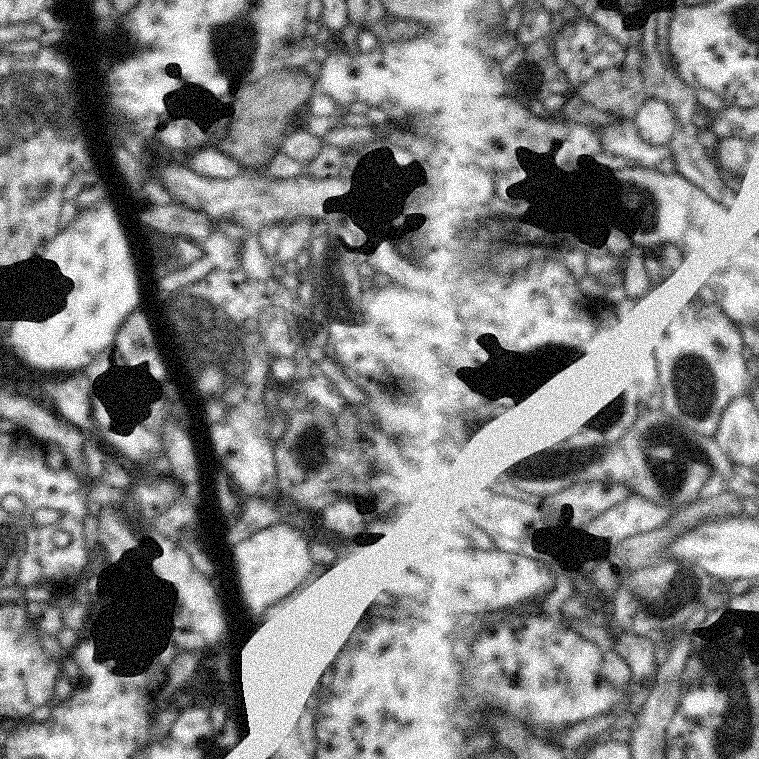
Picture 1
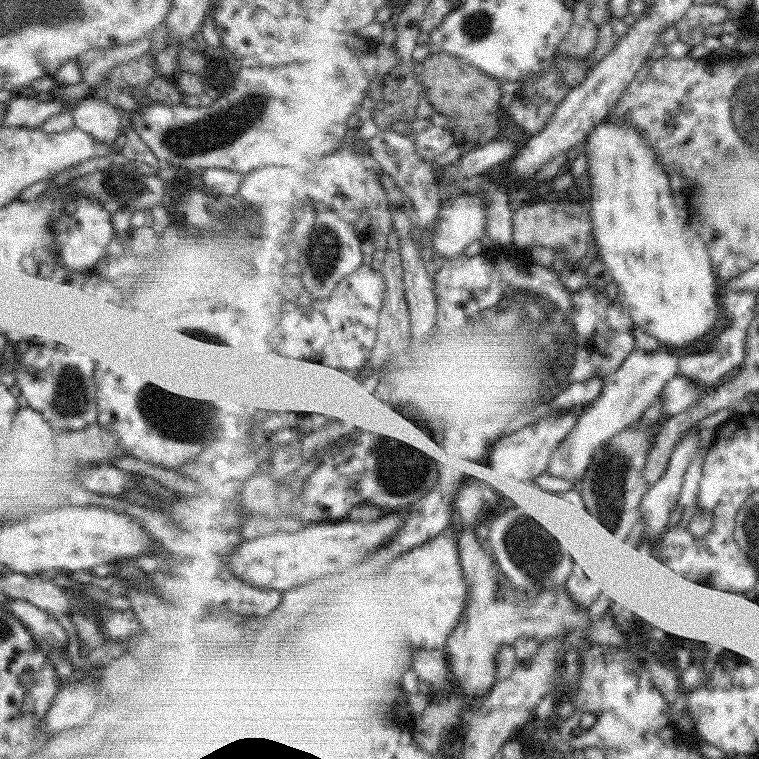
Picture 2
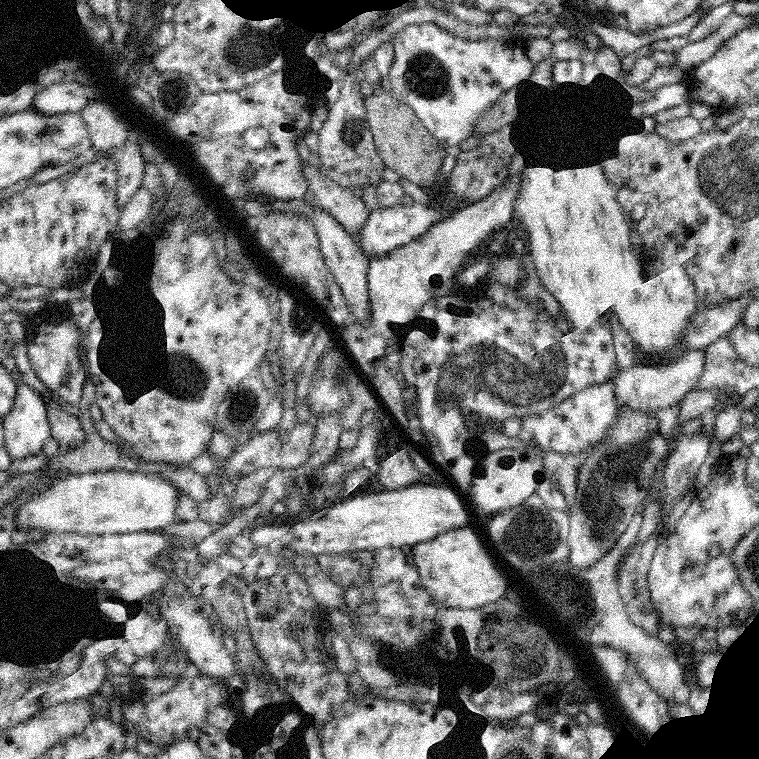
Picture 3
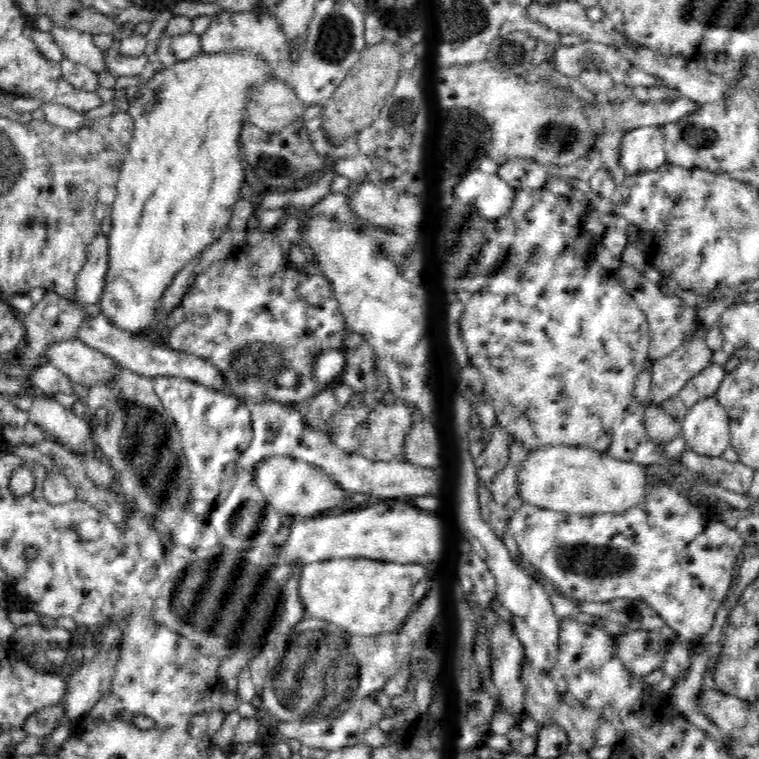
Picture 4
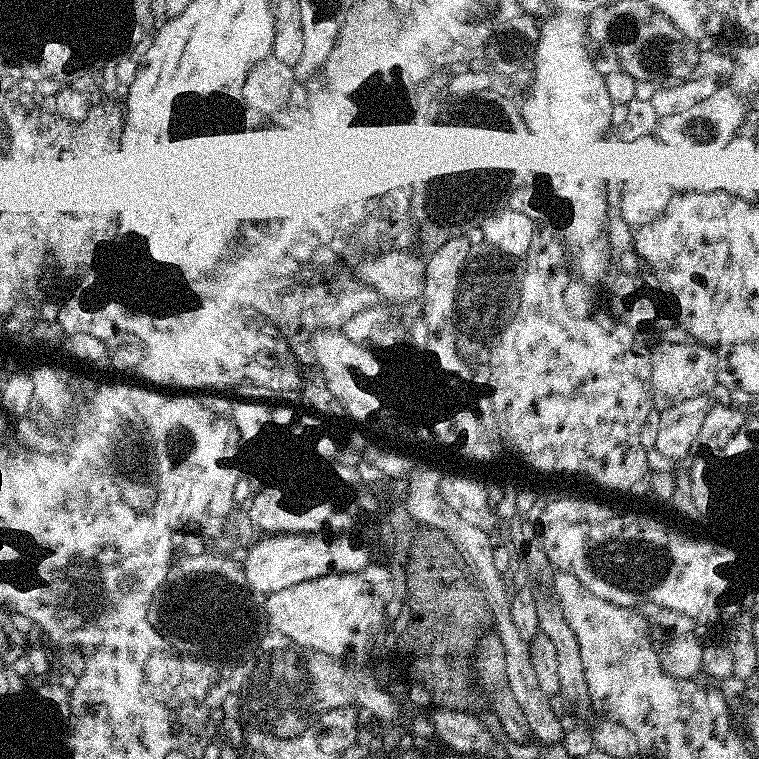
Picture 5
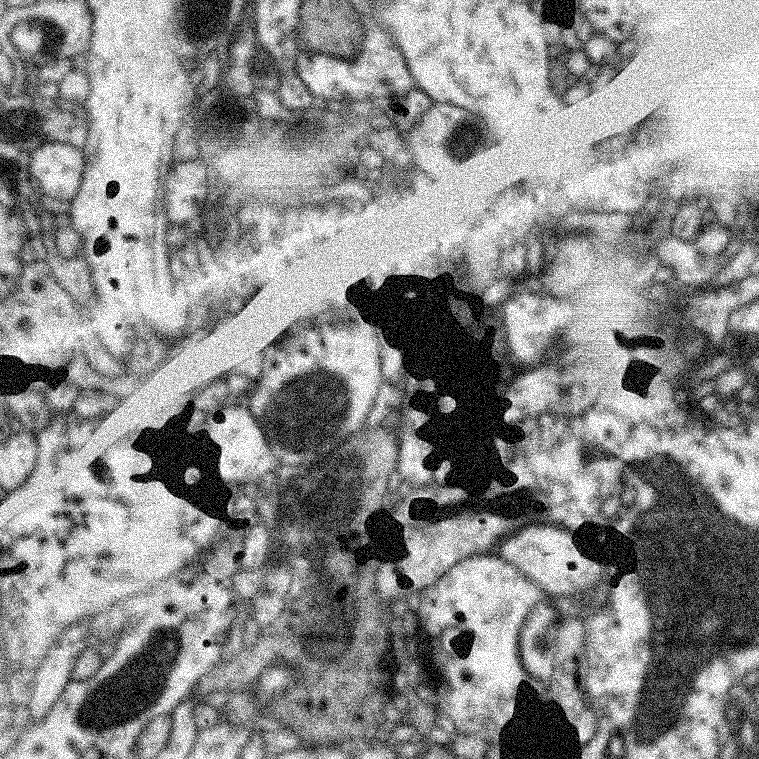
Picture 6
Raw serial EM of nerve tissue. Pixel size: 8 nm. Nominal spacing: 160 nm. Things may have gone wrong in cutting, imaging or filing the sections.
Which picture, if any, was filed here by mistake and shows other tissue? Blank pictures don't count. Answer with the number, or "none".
none

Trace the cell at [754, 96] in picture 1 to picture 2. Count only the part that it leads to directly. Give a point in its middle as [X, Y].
[6, 33]

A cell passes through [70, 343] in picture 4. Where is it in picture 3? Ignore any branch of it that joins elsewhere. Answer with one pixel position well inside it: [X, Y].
[649, 389]

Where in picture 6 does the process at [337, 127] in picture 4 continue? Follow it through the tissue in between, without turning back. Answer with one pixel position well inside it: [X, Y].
[329, 22]

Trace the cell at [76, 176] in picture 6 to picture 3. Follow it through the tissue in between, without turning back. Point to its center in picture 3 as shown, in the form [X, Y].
[110, 129]

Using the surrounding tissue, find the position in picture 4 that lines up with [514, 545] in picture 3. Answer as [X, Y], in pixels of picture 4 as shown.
[259, 542]

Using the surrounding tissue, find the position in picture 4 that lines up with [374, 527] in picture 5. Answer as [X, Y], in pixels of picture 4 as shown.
[407, 509]

